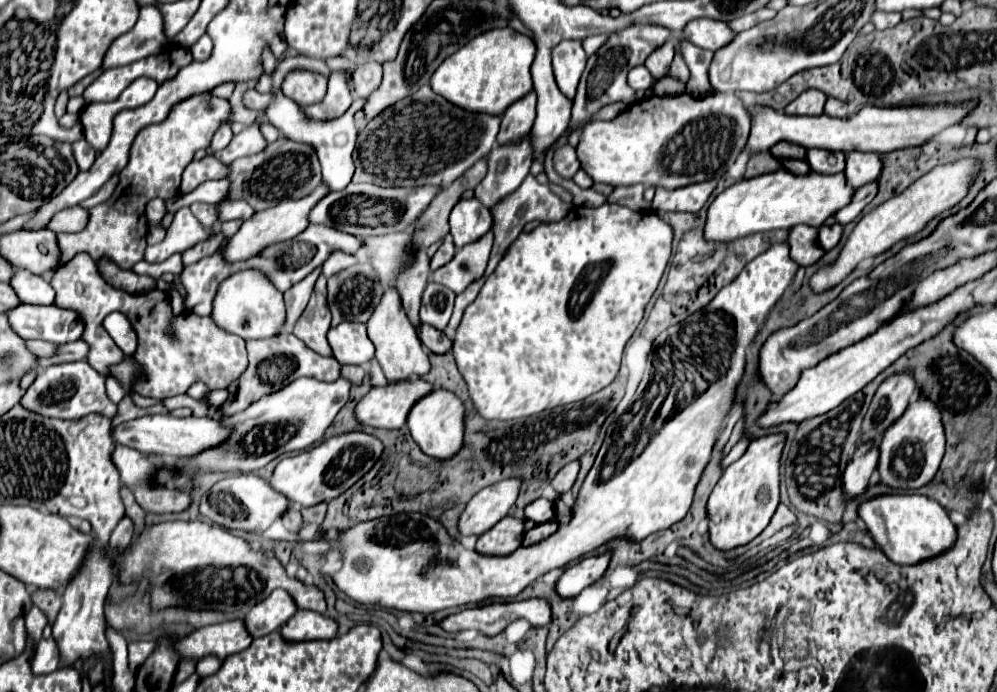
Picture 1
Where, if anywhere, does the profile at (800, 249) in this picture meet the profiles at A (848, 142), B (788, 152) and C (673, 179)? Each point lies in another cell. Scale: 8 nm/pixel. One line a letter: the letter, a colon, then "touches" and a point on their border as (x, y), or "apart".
A: apart
B: apart
C: apart

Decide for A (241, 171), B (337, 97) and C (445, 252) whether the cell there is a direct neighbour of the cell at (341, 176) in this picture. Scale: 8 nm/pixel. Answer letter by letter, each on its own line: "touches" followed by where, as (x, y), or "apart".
A: touches (313, 146)
B: touches (326, 119)
C: apart

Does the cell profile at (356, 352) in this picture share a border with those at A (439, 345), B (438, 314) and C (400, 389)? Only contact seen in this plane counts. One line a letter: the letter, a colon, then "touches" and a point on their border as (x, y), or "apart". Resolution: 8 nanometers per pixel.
A: apart
B: apart
C: apart

